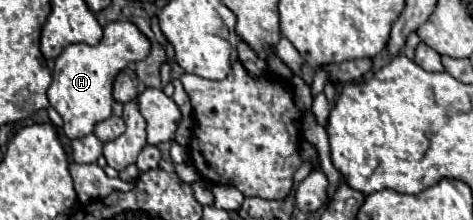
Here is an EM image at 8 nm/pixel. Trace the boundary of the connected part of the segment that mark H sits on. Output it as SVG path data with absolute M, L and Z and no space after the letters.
M111 22L103 28L99 44L69 44L55 60L53 82L47 90L49 104L65 122L65 136L69 140L93 134L95 124L111 116L113 80L131 62L143 60L149 54L149 40L129 22Z

